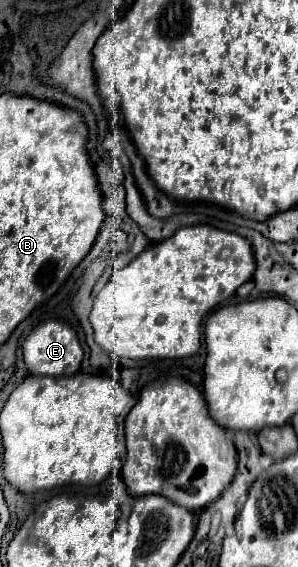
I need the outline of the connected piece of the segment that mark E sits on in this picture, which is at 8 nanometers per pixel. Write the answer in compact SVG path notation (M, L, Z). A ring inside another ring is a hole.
M47 320L33 328L33 332L23 342L23 358L27 364L27 370L31 374L43 374L43 376L69 376L75 374L83 360L83 348L79 344L79 338L75 330L69 324L63 324L59 320Z

